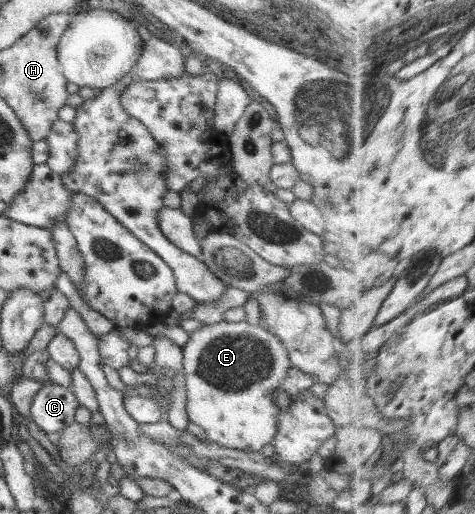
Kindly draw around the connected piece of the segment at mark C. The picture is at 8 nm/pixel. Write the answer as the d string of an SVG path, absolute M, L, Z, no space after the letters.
M55 383L43 386L32 400L30 418L51 435L74 422L77 400L71 389Z

